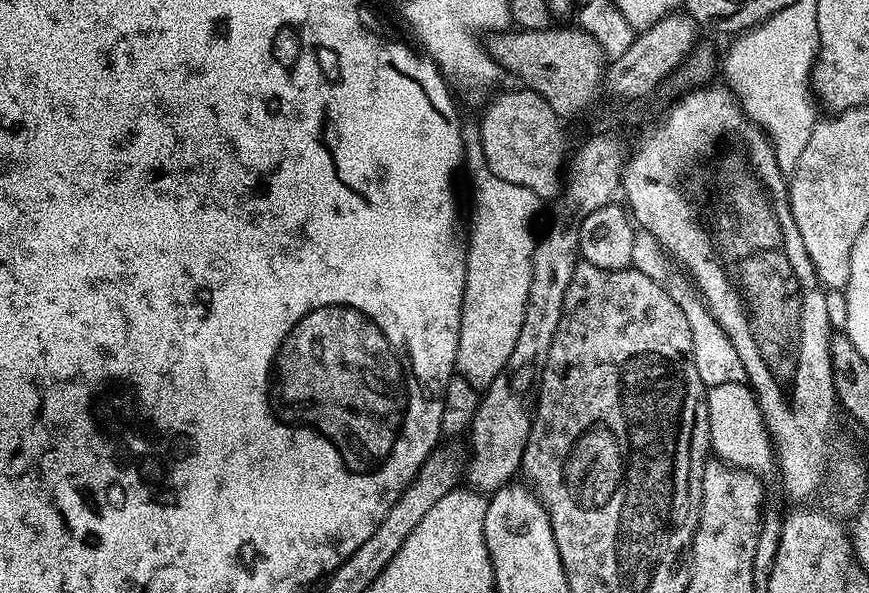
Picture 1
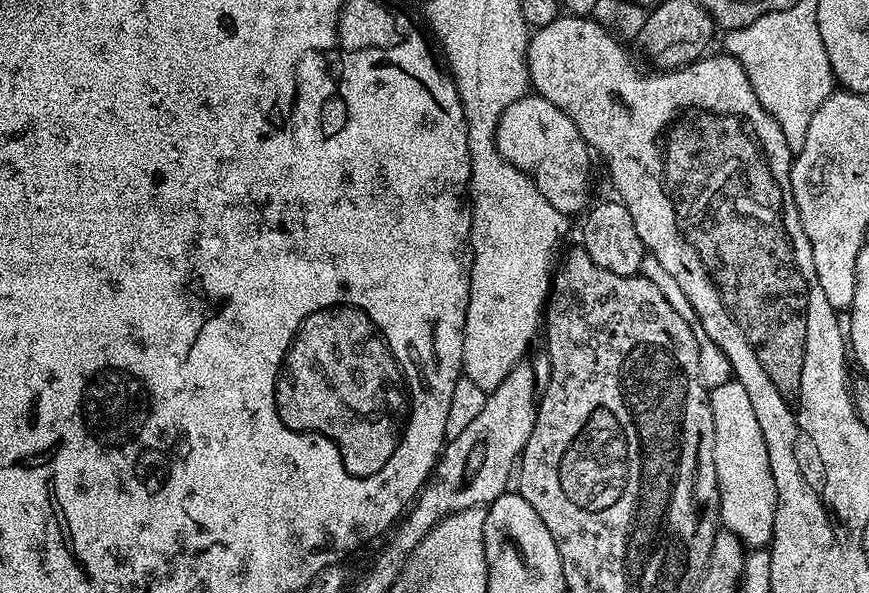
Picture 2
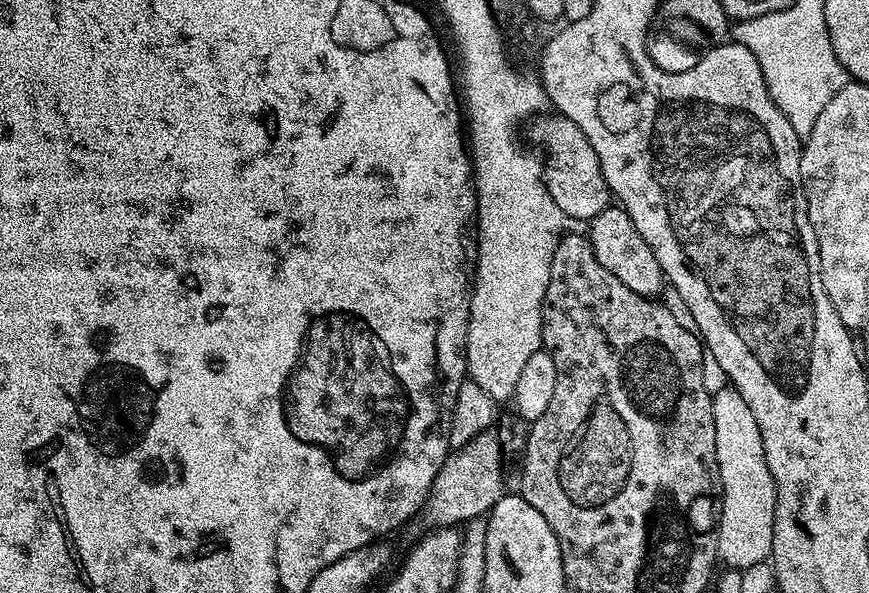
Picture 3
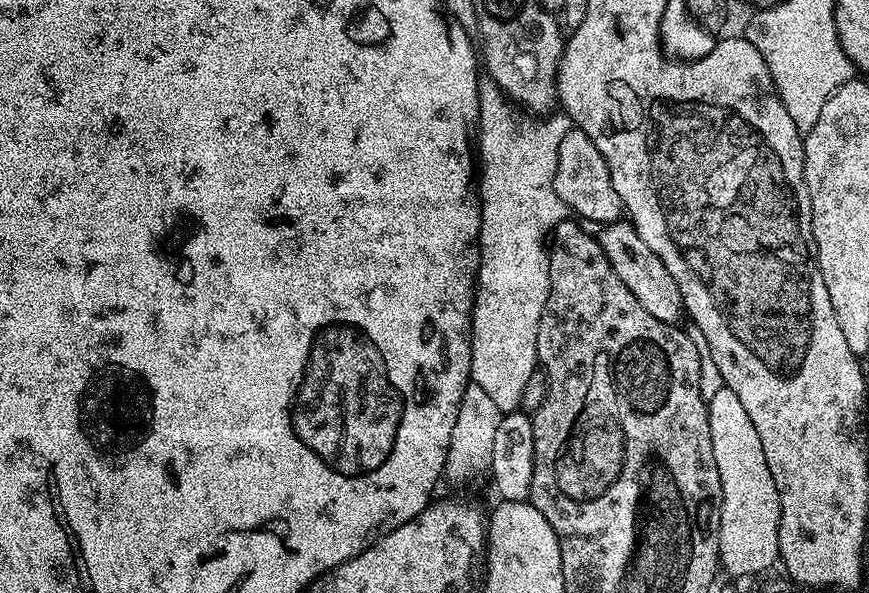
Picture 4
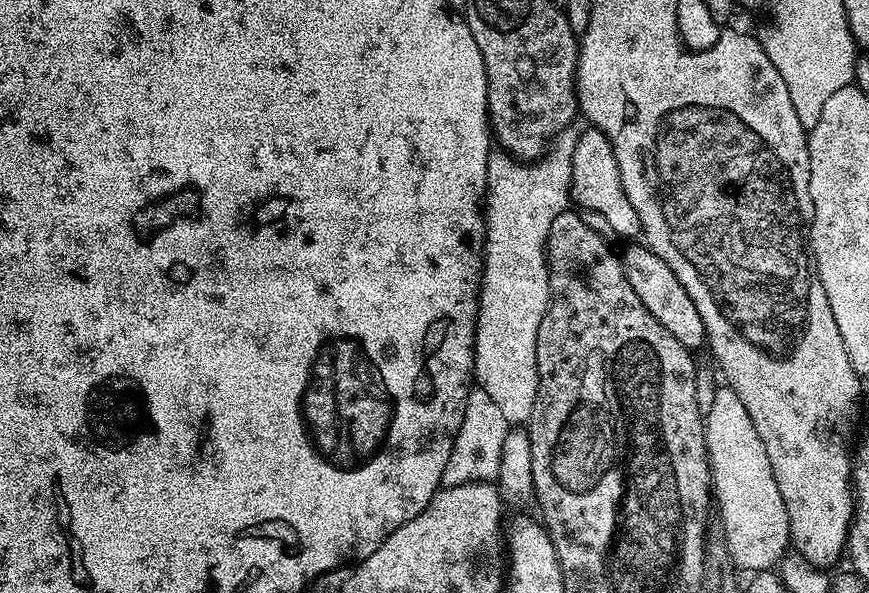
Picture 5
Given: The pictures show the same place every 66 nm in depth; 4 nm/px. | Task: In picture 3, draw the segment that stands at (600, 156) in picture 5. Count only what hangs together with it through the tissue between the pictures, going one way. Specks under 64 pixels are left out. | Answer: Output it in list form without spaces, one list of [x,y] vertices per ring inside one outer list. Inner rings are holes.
[[[552,114],[549,120],[540,124],[540,140],[548,147],[548,160],[546,156],[543,165],[550,198],[554,198],[554,203],[563,210],[569,221],[591,222],[595,216],[602,214],[602,210],[610,207],[608,183],[600,169],[598,154],[594,154],[594,146],[590,146],[586,134],[582,134],[574,122],[565,116]]]

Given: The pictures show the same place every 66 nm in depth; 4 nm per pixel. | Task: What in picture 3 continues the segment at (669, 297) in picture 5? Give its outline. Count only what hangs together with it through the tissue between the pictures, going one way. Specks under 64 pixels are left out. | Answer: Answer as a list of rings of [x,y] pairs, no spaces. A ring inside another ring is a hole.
[[[610,206],[602,210],[602,214],[595,216],[587,228],[586,235],[592,243],[594,258],[598,258],[598,262],[602,262],[602,266],[606,266],[606,270],[618,278],[618,282],[649,298],[659,297],[665,291],[666,281],[658,258],[654,258],[654,250],[646,246],[646,238],[638,234],[638,226],[630,222],[630,214],[626,214],[624,208]]]

